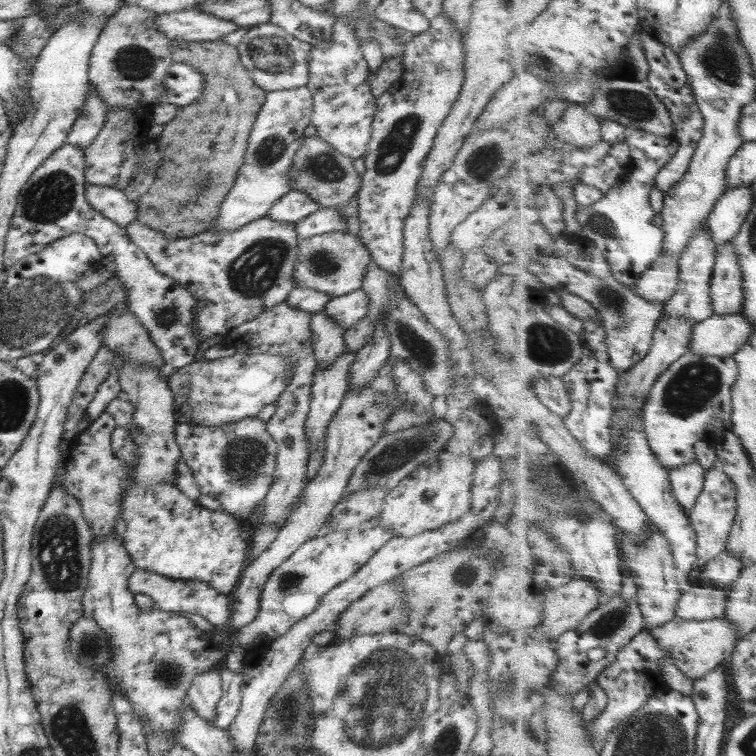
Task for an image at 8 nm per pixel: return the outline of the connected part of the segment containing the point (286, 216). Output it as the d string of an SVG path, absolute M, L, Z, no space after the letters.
M292 191L288 192L283 198L280 198L278 202L274 202L274 206L270 207L265 217L277 220L278 222L297 223L321 208L322 205L312 201L306 193Z

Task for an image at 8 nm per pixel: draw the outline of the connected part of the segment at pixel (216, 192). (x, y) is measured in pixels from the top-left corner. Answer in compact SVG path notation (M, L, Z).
M172 40L172 62L192 66L202 74L202 97L194 103L179 107L176 117L164 126L164 131L155 139L157 151L164 154L161 165L155 174L155 181L150 190L137 203L137 219L152 230L157 230L165 239L176 239L205 233L211 228L211 222L219 215L220 204L229 194L244 162L252 126L266 101L266 91L260 89L239 58L235 46L221 40L218 42L190 42L188 40Z

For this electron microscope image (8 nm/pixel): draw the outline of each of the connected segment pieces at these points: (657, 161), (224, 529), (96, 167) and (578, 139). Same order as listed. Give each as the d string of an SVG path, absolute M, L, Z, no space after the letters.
M638 130L631 131L629 145L633 154L633 168L630 173L626 173L627 177L618 182L611 193L608 193L603 200L596 202L590 208L578 208L575 217L583 228L583 236L593 240L596 246L606 255L613 268L613 277L629 287L635 287L642 275L662 257L666 230L656 223L659 213L654 210L654 206L650 202L650 194L657 186L657 178L661 170L676 156L681 144L675 135L666 138L666 136L658 136L644 130Z
M174 480L158 486L133 482L123 494L121 517L126 523L126 532L121 538L135 569L160 574L170 579L200 581L216 589L218 593L230 596L238 585L248 562L249 539L242 538L240 519L220 510L205 509L197 500L192 500L178 487Z
M115 106L113 110L110 110L107 114L106 123L95 141L84 151L85 169L84 176L85 182L94 186L108 186L119 190L128 188L128 184L134 178L134 175L138 174L138 158L137 148L144 145L148 140L148 132L152 124L145 118L143 114L143 107L135 110L134 108L120 108Z
M572 104L567 110L566 115L562 118L562 121L554 125L554 137L568 145L577 146L578 148L592 148L596 146L601 140L603 140L602 121L600 117L594 115L594 112L590 112L587 109L586 104Z

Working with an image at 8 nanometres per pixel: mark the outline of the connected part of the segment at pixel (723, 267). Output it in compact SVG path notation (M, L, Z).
M733 240L717 254L712 291L715 314L738 314L743 310L746 300L743 268Z

